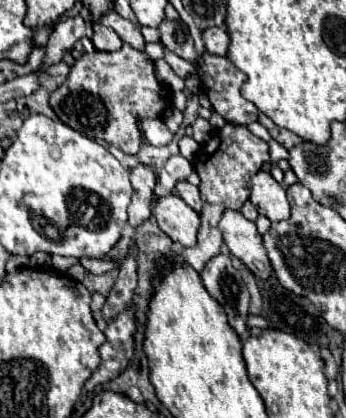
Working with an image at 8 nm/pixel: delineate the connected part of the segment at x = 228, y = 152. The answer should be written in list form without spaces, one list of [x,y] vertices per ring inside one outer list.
[[[226,123],[220,131],[214,133],[214,137],[202,147],[198,157],[194,159],[194,169],[202,181],[198,189],[200,189],[200,197],[204,201],[204,207],[200,213],[202,227],[198,233],[198,245],[184,249],[182,253],[172,253],[174,261],[188,263],[200,273],[200,269],[204,269],[204,265],[222,251],[220,247],[222,247],[224,239],[218,229],[218,221],[224,215],[224,211],[242,209],[244,201],[250,197],[250,179],[252,179],[252,175],[256,175],[262,169],[262,165],[266,161],[270,161],[270,145],[266,141],[262,141],[260,137],[256,137],[248,127]]]

